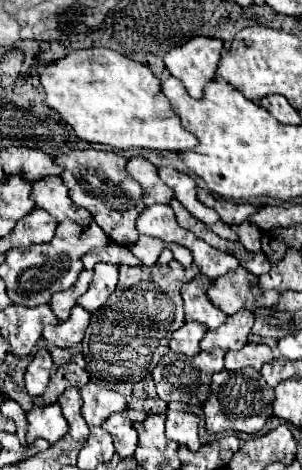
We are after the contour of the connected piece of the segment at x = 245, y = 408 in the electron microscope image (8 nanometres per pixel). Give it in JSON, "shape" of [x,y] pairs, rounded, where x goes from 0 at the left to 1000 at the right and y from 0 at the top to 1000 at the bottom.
{"shape":[[[811,783],[811,787],[738,787],[732,796],[705,800],[692,851],[672,860],[679,877],[679,906],[685,919],[858,919],[877,898],[904,885],[904,826],[871,809],[858,787]]]}

